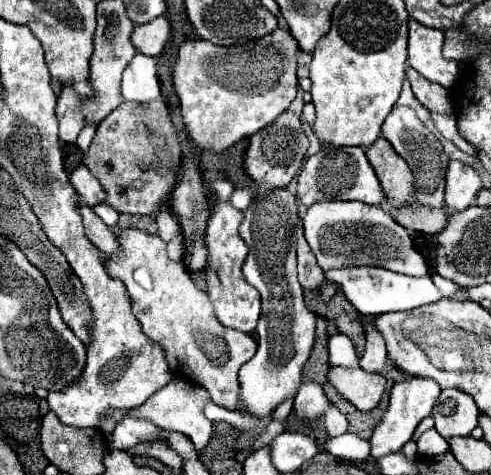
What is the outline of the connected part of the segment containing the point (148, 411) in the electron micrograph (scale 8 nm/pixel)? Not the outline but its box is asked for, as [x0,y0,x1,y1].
[102,380,212,452]

